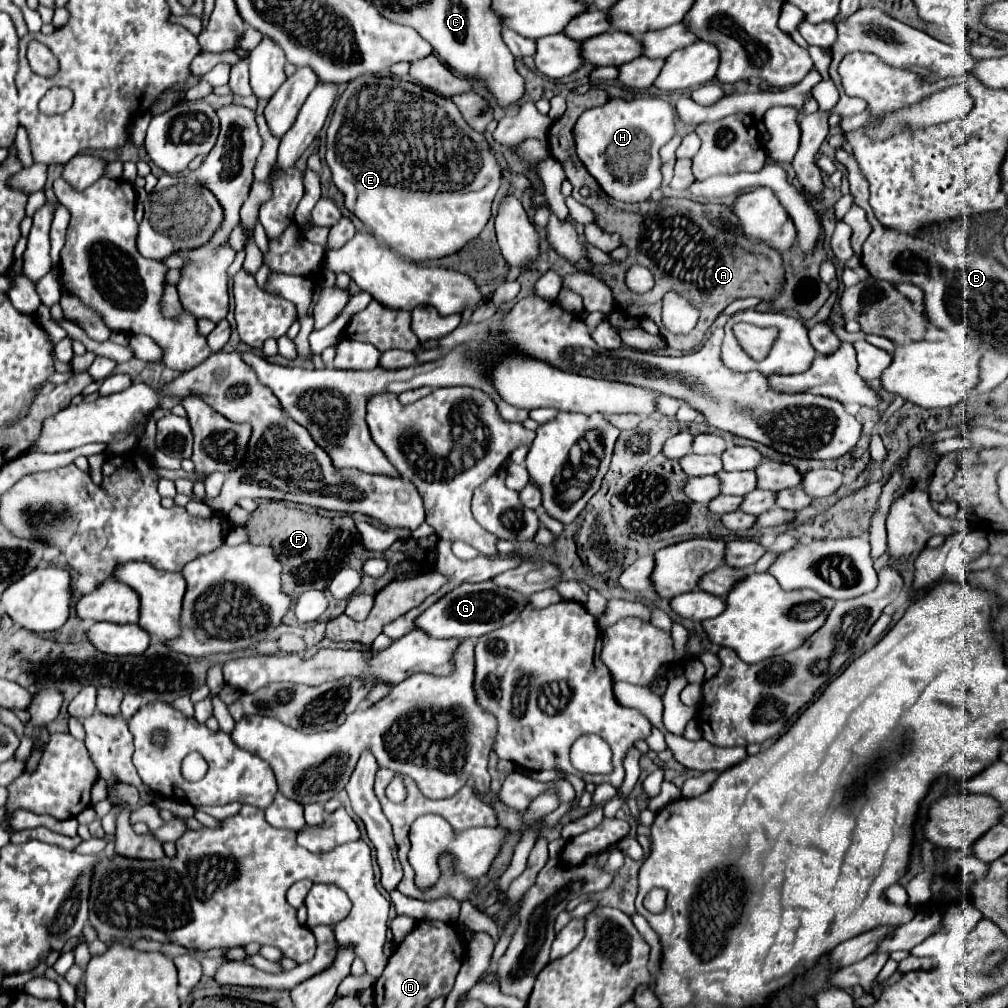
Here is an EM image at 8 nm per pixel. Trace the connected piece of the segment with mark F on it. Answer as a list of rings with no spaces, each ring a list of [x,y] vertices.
[[[263,501],[249,515],[245,529],[251,543],[267,545],[273,549],[275,559],[283,565],[283,591],[291,597],[297,597],[307,589],[325,591],[337,569],[341,569],[343,565],[359,567],[367,559],[367,549],[361,545],[359,531],[355,529],[351,515],[329,519],[289,509],[281,501]]]

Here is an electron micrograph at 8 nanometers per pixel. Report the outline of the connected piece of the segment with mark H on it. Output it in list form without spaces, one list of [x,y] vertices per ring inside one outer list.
[[[635,97],[635,99],[609,99],[603,107],[587,109],[577,125],[575,125],[575,145],[577,155],[587,167],[587,171],[597,179],[601,189],[623,203],[639,203],[649,199],[651,191],[661,185],[661,163],[659,163],[659,149],[673,137],[675,133],[675,109],[659,99],[659,97]]]

